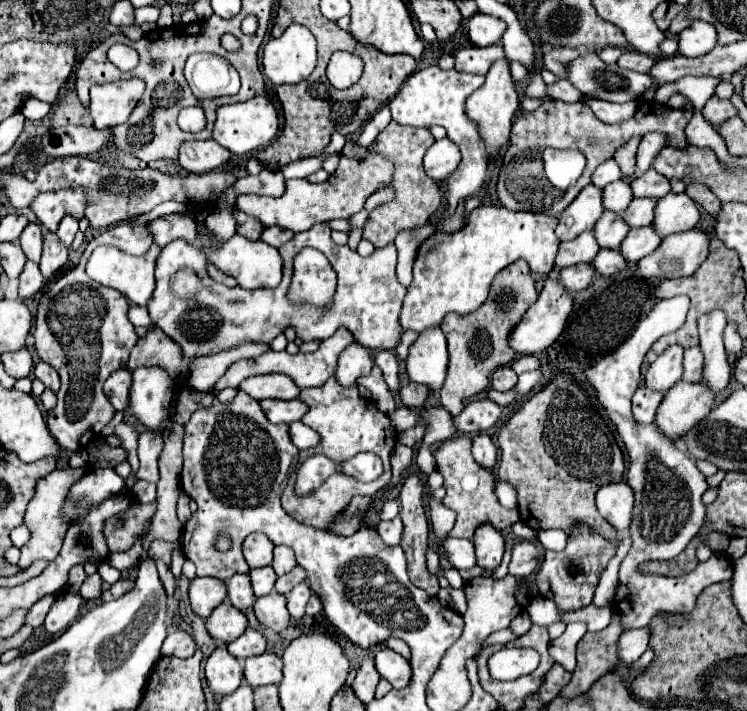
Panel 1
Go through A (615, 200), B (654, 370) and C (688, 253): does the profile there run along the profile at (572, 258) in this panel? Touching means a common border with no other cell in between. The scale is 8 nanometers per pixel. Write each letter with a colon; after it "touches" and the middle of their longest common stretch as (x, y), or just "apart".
A: apart
B: apart
C: apart

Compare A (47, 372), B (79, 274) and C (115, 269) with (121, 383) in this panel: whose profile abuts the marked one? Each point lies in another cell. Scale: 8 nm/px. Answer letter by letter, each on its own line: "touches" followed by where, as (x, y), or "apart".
A: apart
B: touches (105, 393)
C: apart

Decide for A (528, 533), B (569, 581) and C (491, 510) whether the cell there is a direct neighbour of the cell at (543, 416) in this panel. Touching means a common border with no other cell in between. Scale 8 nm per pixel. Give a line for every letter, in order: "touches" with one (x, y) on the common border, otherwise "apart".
A: touches (528, 526)
B: touches (597, 533)
C: touches (518, 513)

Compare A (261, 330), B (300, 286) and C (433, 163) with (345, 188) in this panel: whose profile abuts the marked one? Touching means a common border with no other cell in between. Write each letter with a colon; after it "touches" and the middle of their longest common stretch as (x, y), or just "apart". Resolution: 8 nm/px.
A: touches (312, 226)
B: apart
C: apart

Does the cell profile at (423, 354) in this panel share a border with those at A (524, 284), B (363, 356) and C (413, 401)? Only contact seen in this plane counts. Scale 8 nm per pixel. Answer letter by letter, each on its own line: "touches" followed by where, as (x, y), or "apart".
A: touches (447, 361)
B: apart
C: touches (424, 385)

